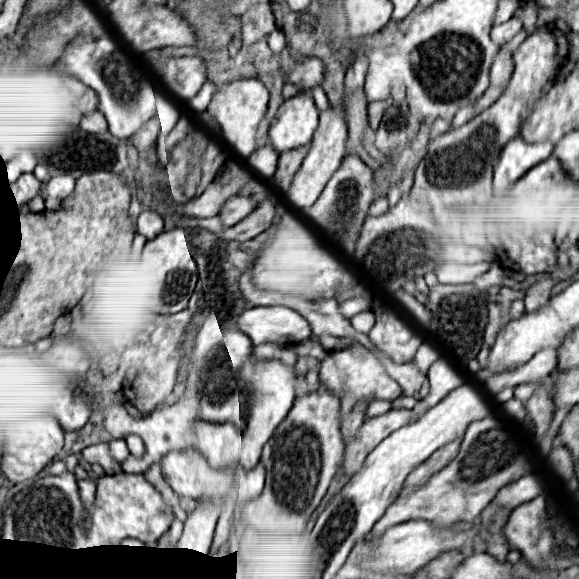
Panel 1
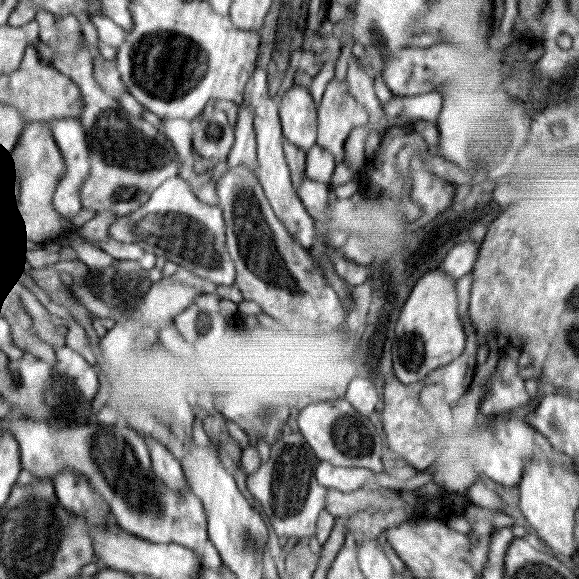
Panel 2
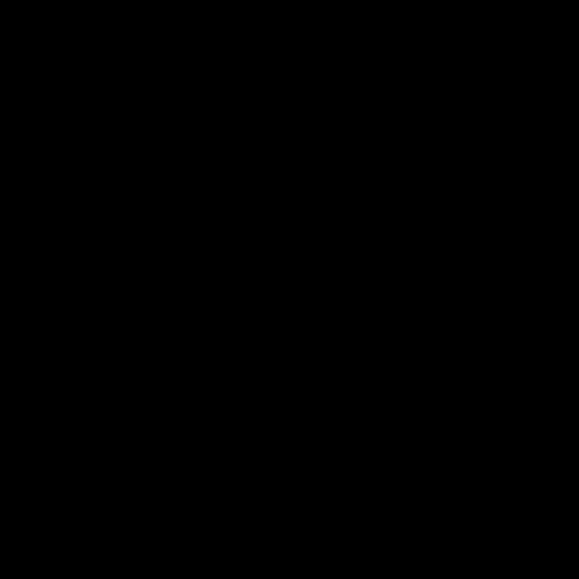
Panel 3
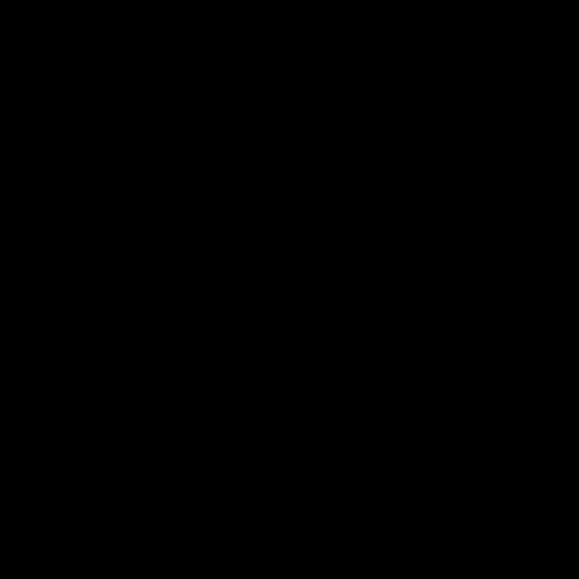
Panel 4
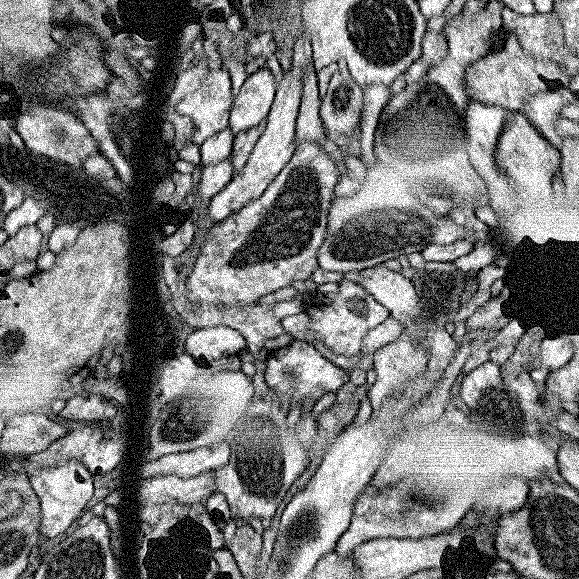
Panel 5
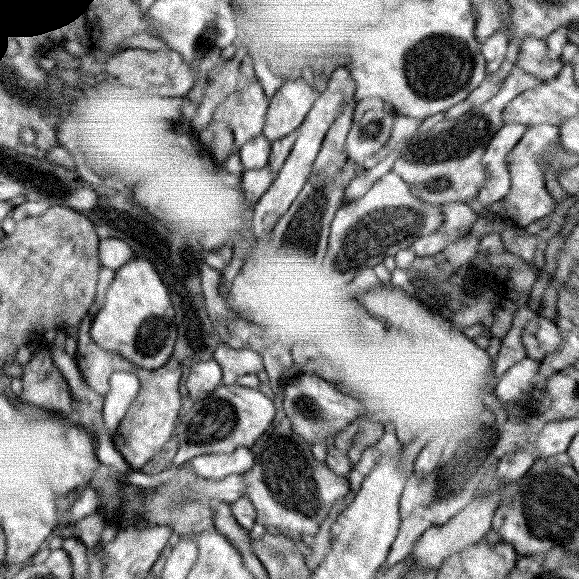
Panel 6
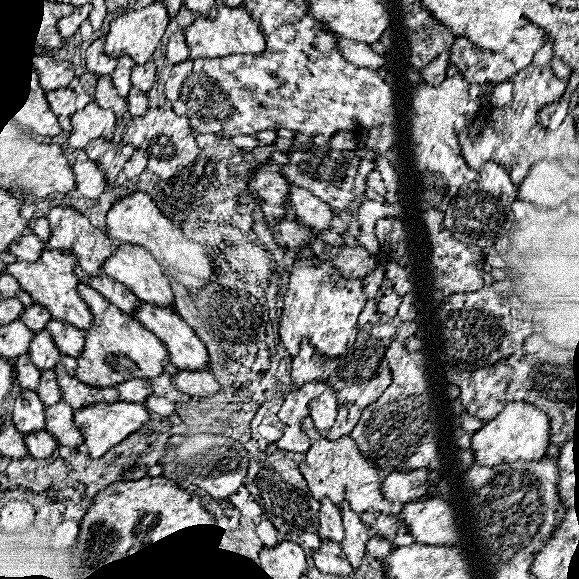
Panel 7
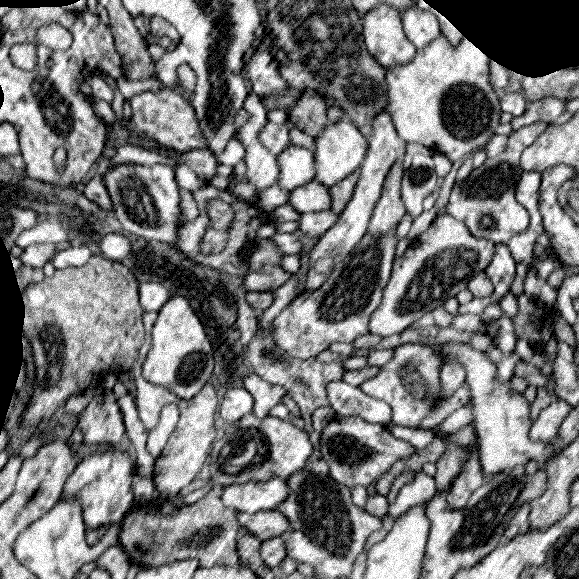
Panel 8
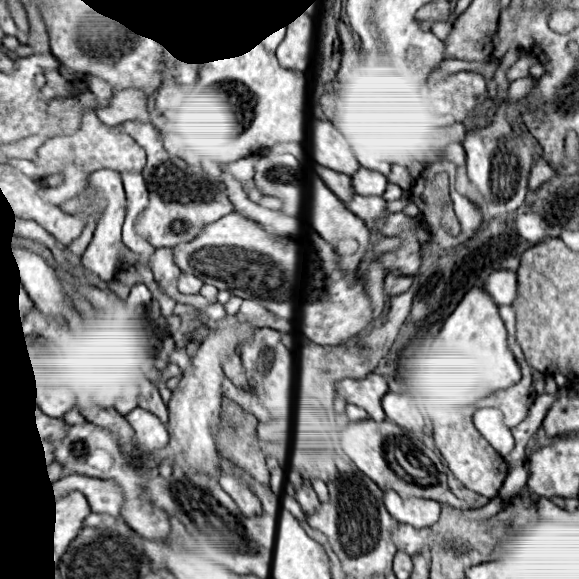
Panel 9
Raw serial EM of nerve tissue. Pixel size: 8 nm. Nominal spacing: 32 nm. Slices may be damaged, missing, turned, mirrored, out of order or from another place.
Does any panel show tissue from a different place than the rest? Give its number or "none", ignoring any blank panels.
7

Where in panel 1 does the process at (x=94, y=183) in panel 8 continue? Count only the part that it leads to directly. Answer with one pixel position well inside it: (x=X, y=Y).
(x=95, y=125)

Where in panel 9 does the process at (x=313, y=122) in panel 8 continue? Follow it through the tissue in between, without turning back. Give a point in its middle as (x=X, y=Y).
(x=333, y=108)

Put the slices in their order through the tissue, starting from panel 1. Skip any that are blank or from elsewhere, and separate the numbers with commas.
1, 5, 2, 6, 9, 8

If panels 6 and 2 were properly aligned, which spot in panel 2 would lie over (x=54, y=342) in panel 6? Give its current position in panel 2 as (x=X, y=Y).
(x=496, y=350)

